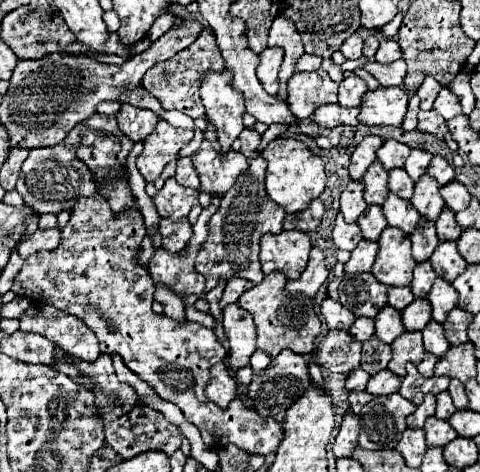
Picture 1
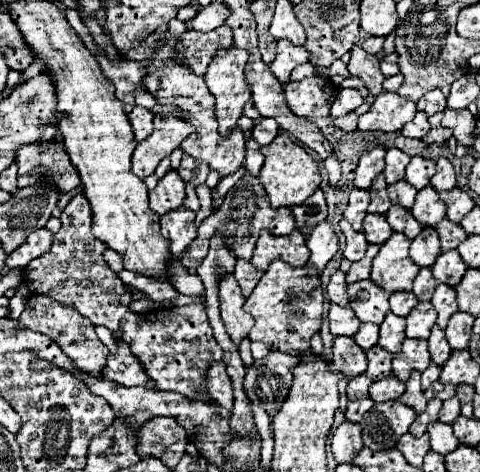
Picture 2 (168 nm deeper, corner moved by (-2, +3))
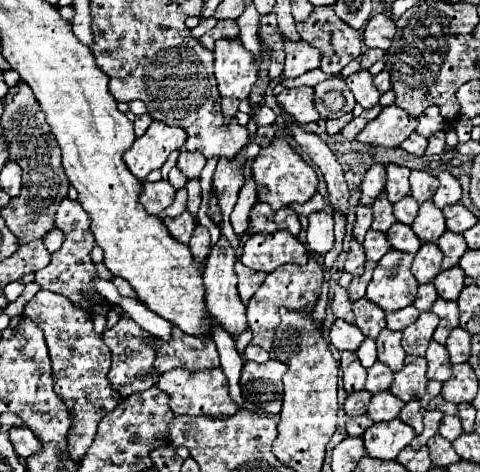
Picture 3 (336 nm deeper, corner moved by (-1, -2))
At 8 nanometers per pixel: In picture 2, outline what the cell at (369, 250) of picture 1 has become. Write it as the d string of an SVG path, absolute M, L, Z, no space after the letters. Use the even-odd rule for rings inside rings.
M368 245L366 249L366 255L360 259L360 261L354 261L350 271L346 273L346 281L348 283L354 283L354 281L362 281L362 279L368 279L370 277L370 269L372 269L372 259L376 257L380 245Z

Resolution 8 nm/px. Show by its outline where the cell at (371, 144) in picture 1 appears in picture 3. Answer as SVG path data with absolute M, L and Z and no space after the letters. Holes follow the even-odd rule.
M375 164L375 168L369 168L367 176L363 178L363 184L361 184L361 204L371 206L375 202L375 198L383 192L385 182L387 182L387 174L381 164Z

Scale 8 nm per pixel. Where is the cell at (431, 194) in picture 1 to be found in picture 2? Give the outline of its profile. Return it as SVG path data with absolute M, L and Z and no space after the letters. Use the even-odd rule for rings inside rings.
M432 185L418 191L412 207L412 215L414 219L418 219L422 227L436 227L436 223L440 223L440 219L446 217L444 201L438 197L438 191Z

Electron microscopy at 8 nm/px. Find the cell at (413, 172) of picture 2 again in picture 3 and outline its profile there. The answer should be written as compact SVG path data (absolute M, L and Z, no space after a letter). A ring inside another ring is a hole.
M413 170L411 172L411 196L423 204L427 200L433 198L433 194L437 192L439 188L439 180L427 172L421 172L421 170Z

